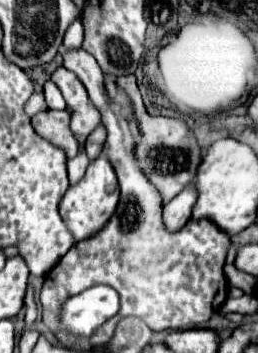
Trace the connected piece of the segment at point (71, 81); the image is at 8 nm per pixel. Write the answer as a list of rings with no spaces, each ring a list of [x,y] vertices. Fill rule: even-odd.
[[[61,66],[51,74],[51,80],[59,86],[59,90],[71,110],[71,130],[75,132],[75,136],[79,136],[79,144],[83,148],[85,138],[93,132],[93,128],[99,126],[101,116],[99,116],[97,108],[91,104],[83,82],[73,72],[69,72],[67,68]]]

